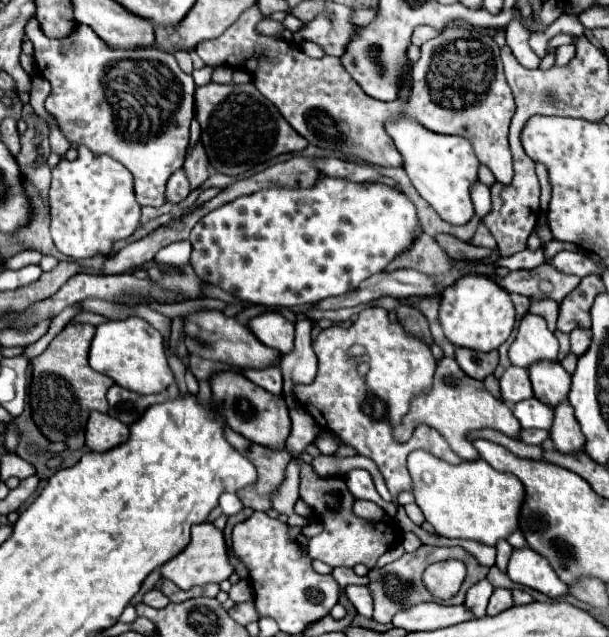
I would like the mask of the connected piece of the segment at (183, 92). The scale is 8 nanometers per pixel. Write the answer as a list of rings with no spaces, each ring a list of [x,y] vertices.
[[[29,19],[25,35],[35,47],[35,65],[41,77],[51,83],[51,95],[45,99],[45,109],[55,117],[59,131],[71,145],[85,145],[97,155],[109,155],[127,167],[135,177],[137,203],[161,207],[169,175],[183,167],[183,157],[189,143],[189,123],[193,119],[193,77],[181,71],[175,57],[157,47],[123,51],[109,49],[97,33],[87,25],[77,25],[77,31],[67,39],[49,39],[41,31],[37,19]]]

